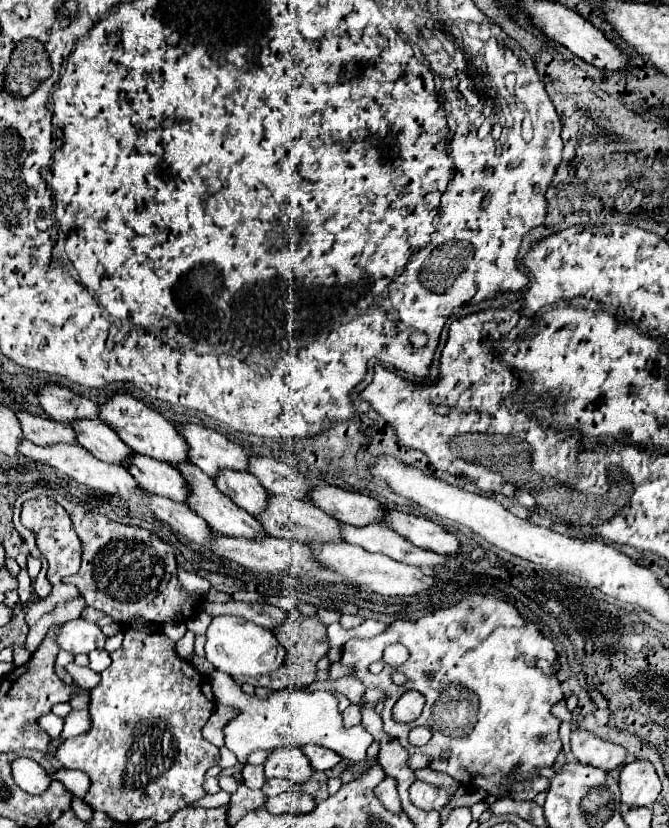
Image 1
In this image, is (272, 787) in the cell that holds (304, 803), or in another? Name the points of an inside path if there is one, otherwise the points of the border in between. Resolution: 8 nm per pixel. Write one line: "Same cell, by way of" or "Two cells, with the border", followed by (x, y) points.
Two cells, with the border (266, 797), (278, 796), (279, 794), (282, 794), (283, 792), (288, 792), (289, 790), (292, 790), (295, 787)

